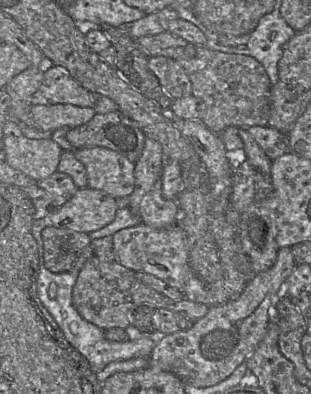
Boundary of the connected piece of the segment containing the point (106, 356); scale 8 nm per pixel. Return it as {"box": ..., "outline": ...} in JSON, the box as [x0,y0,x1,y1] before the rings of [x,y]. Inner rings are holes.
{"box":[32,218,160,373],"outline":[[[46,218],[34,219],[32,224],[32,235],[38,246],[39,253],[39,274],[37,279],[37,295],[43,306],[54,318],[65,339],[81,353],[88,361],[90,369],[98,373],[114,361],[129,360],[133,358],[148,358],[160,338],[159,333],[152,335],[140,335],[131,331],[128,340],[122,342],[109,341],[104,337],[104,330],[83,319],[72,303],[72,290],[76,283],[79,272],[52,273],[44,265],[44,246],[42,231],[48,226]]]}

